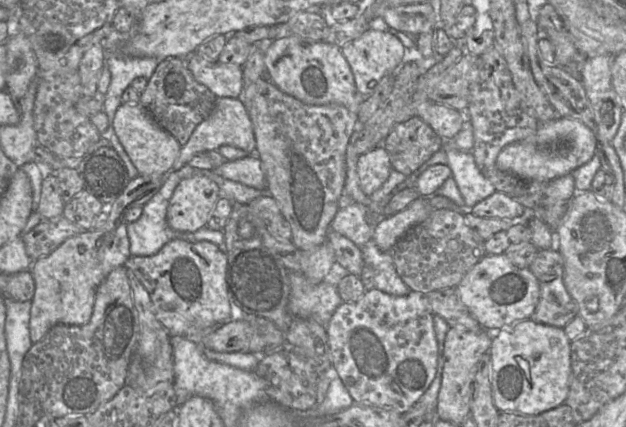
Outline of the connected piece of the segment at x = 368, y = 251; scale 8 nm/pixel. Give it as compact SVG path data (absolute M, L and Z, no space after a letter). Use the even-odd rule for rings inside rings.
M374 239L361 248L364 265L375 270L375 288L394 296L405 296L411 290L398 275L391 251L380 250Z

